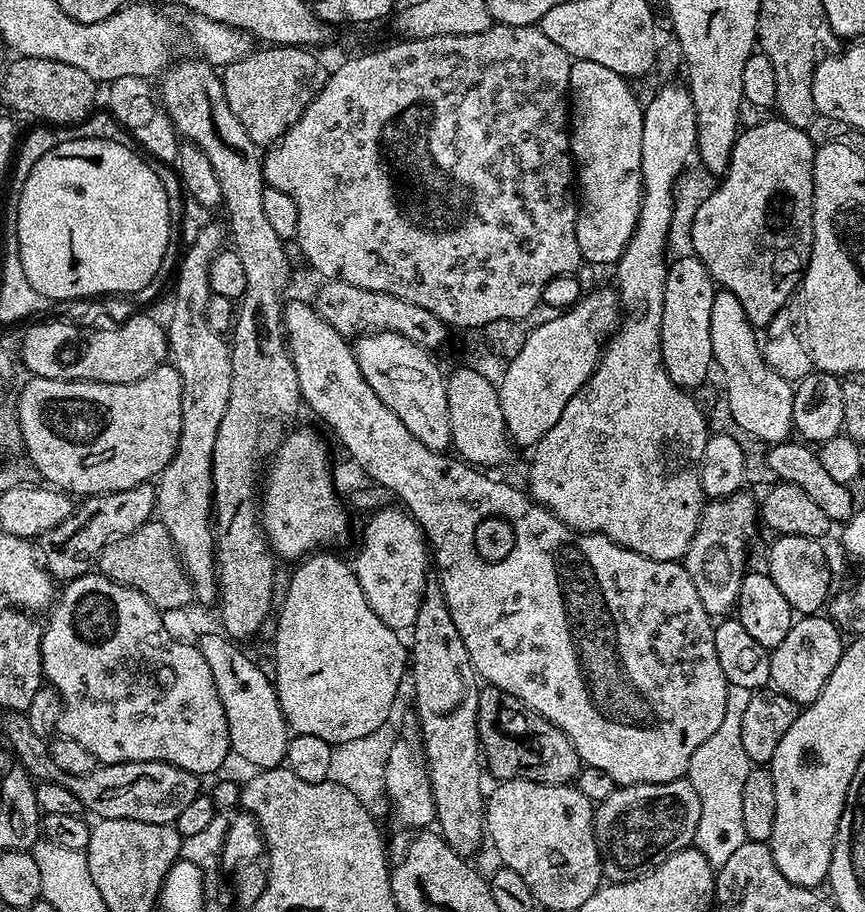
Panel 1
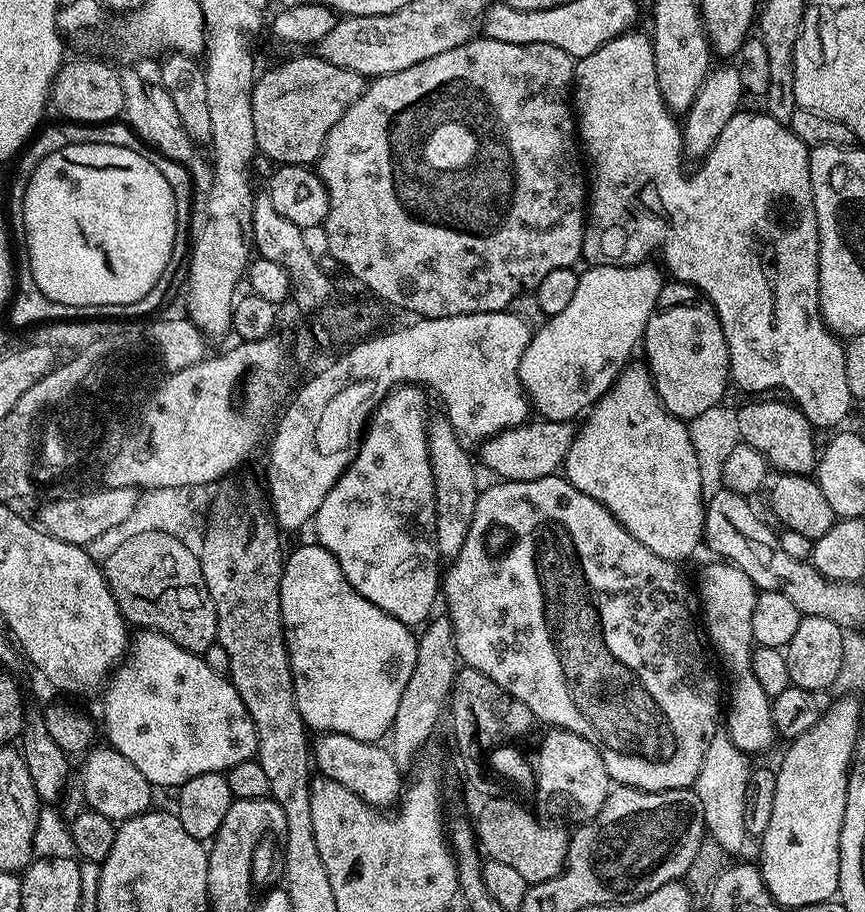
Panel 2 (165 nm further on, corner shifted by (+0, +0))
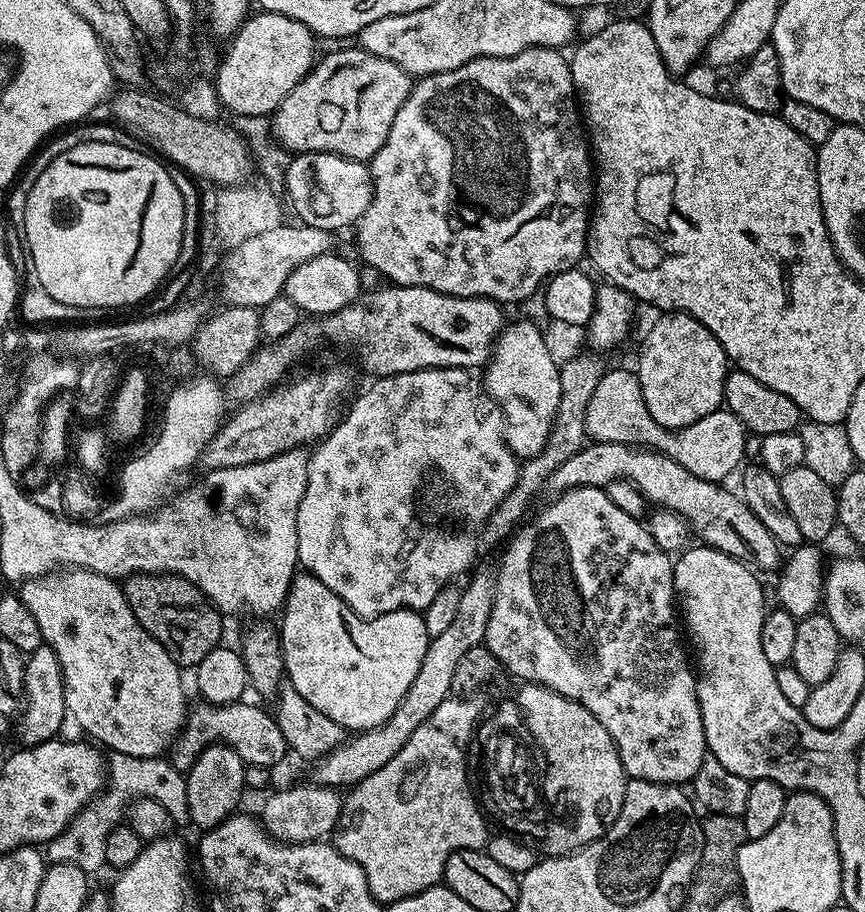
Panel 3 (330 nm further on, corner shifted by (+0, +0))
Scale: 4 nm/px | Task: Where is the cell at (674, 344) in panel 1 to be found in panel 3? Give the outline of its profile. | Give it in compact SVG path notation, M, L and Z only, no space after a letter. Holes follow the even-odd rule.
M669 312L657 317L640 344L640 361L634 364L634 371L640 379L642 398L646 398L646 410L650 410L654 422L673 430L685 428L690 426L690 422L706 418L706 414L717 411L724 404L724 383L730 371L730 361L718 338L714 338L714 334L710 334L710 330L706 330L706 326L694 317L684 312Z

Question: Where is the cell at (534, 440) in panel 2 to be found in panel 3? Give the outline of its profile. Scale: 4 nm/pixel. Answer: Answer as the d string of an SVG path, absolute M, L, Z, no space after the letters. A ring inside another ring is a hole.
M611 367L605 371L590 398L590 406L586 406L584 435L589 441L598 444L631 444L644 450L660 452L663 456L674 458L674 462L690 470L690 474L713 482L727 481L727 476L745 463L744 447L750 439L744 423L727 410L706 414L706 418L698 418L698 422L690 422L690 426L685 428L673 430L658 426L658 422L654 422L654 417L650 415L650 410L646 410L646 398L642 398L640 379L631 367Z

